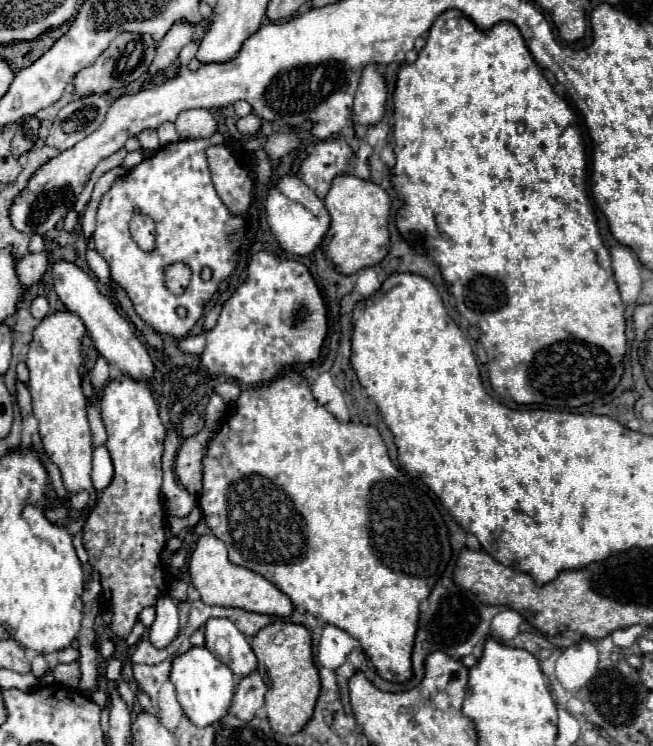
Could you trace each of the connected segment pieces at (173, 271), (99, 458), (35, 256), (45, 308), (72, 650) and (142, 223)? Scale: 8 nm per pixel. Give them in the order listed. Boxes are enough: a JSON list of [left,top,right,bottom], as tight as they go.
[[165,263,191,295],[91,447,113,493],[17,251,49,287],[31,297,51,319],[57,645,79,663],[131,211,155,251]]

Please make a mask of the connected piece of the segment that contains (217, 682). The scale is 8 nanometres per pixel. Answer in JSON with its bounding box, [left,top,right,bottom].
[171,647,237,727]

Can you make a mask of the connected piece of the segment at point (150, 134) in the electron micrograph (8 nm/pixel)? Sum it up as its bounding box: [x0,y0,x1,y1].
[137,129,159,149]

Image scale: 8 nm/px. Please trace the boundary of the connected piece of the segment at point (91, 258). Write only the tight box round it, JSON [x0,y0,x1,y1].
[87,249,111,285]

